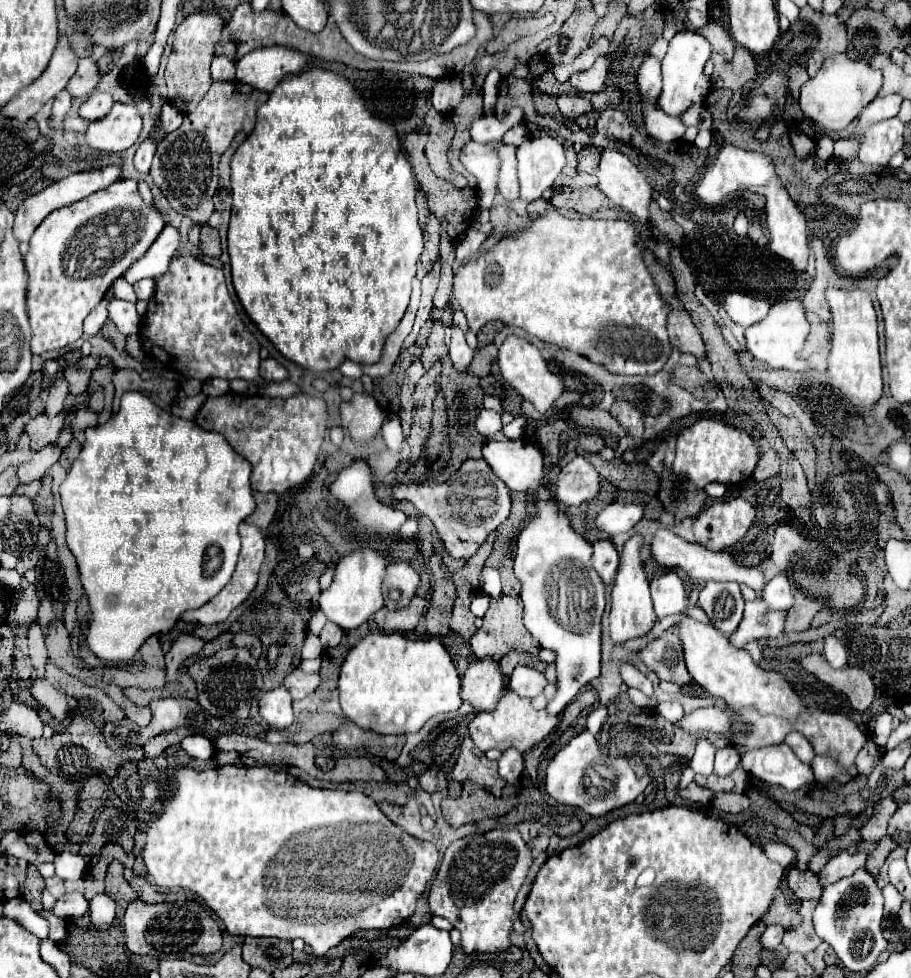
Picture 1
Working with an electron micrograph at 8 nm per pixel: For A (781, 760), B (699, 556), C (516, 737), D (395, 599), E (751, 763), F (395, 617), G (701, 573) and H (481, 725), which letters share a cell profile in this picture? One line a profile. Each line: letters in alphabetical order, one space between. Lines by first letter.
A E
B G
C H
D
F

